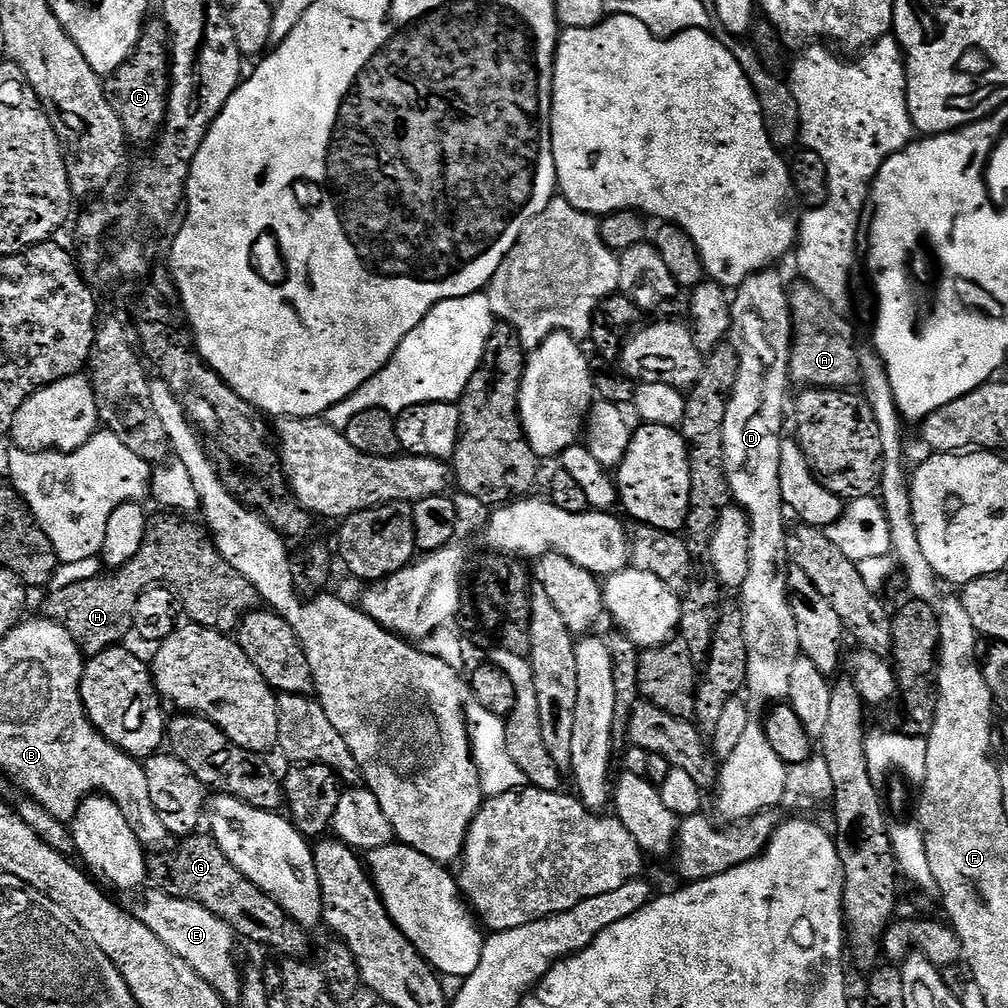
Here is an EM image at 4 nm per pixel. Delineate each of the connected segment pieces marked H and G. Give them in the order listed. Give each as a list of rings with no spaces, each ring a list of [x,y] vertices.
[[[180,514],[162,515],[166,516],[154,517],[153,515],[147,521],[141,549],[121,568],[101,575],[99,579],[77,582],[74,586],[69,586],[64,590],[47,593],[43,615],[56,624],[62,624],[74,638],[81,652],[89,657],[94,657],[107,648],[123,645],[127,641],[124,639],[132,632],[134,602],[138,602],[140,595],[148,588],[163,586],[172,589],[182,605],[183,615],[191,623],[201,624],[204,628],[213,628],[225,634],[236,630],[243,617],[248,612],[255,611],[261,603],[260,595],[256,593],[254,586],[246,582],[246,578],[242,578],[242,574],[238,574],[238,570],[234,570],[234,566],[230,566],[226,558],[222,558],[222,554],[210,539],[209,533],[199,523],[198,525],[191,524],[188,521],[190,519]]]
[[[193,834],[183,841],[184,844],[177,850],[173,856],[160,856],[164,854],[156,854],[150,860],[150,880],[153,880],[155,887],[159,891],[170,894],[174,898],[186,898],[190,902],[198,902],[198,906],[206,906],[206,910],[210,910],[210,914],[214,914],[218,918],[222,918],[222,922],[226,922],[232,927],[237,937],[253,940],[256,944],[265,944],[268,948],[273,948],[276,952],[281,952],[284,958],[304,958],[308,952],[308,936],[309,929],[303,928],[298,922],[294,922],[294,918],[290,918],[286,914],[286,910],[282,910],[282,906],[278,906],[278,902],[274,902],[274,898],[270,898],[264,891],[254,882],[250,882],[250,878],[246,878],[237,868],[230,862],[230,858],[226,858],[226,854],[222,854],[222,850],[218,846],[218,842],[212,839],[211,835]]]

